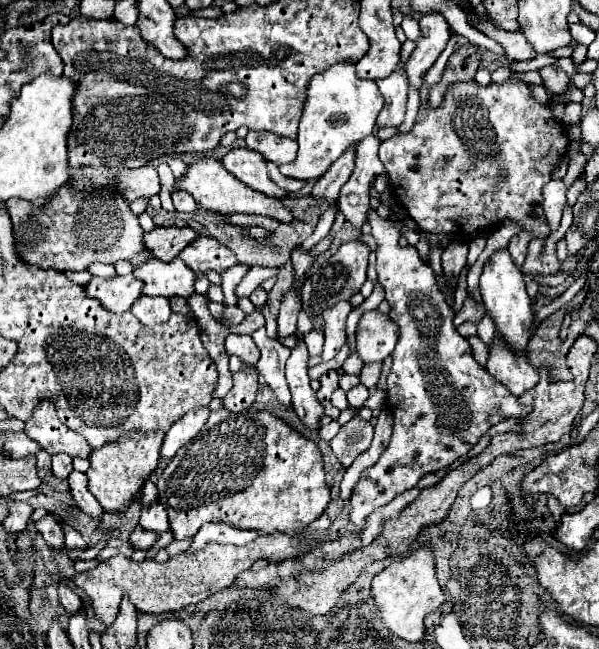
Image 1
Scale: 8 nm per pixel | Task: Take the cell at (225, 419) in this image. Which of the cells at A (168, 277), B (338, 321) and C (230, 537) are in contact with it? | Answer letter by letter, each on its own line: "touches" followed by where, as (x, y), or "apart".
A: apart
B: apart
C: touches (229, 525)

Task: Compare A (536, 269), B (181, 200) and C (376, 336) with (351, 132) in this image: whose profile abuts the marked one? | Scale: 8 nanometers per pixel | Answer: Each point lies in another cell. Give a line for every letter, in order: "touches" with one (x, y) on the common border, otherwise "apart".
A: apart
B: apart
C: apart

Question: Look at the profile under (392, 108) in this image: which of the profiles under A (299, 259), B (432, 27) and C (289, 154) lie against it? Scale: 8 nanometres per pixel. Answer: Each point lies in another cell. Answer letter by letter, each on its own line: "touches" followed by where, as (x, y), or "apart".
A: apart
B: touches (404, 63)
C: apart

